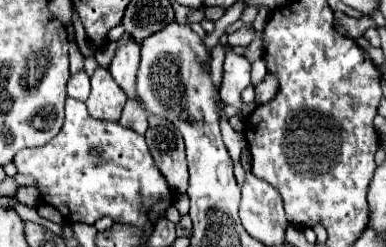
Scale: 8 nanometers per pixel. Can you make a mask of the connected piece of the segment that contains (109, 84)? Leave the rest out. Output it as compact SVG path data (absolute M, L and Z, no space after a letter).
M98 68L92 74L92 92L90 98L86 100L90 116L96 120L118 122L124 104L126 94L122 92L122 88L114 82L106 68Z

